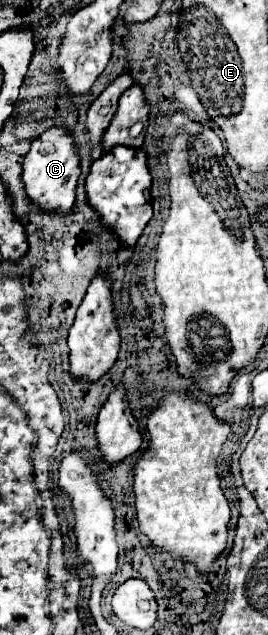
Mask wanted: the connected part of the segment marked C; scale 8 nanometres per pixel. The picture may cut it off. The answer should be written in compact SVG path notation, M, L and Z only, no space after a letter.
M51 128L47 132L43 132L37 140L33 140L31 150L27 152L25 162L23 162L21 180L25 186L27 200L33 206L37 206L41 212L71 216L79 174L81 174L79 156L75 152L75 144L73 144L69 132L63 128Z

